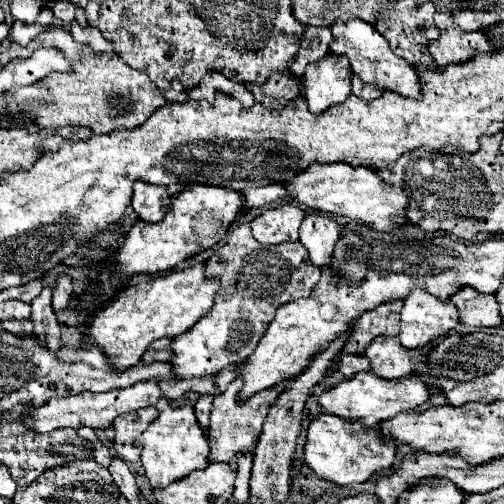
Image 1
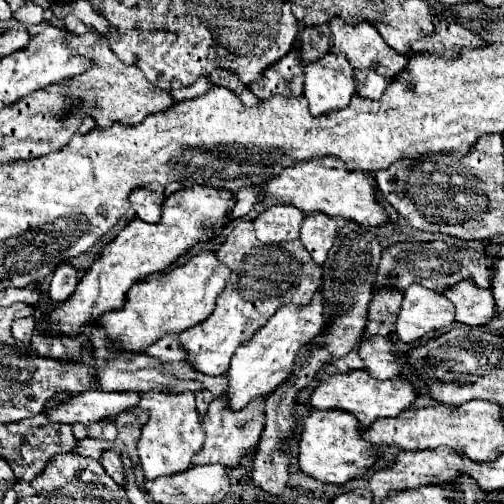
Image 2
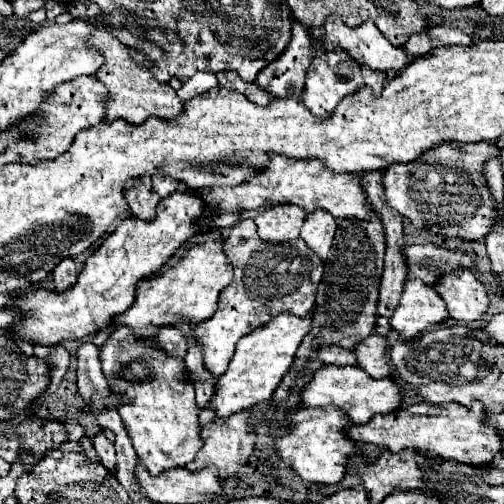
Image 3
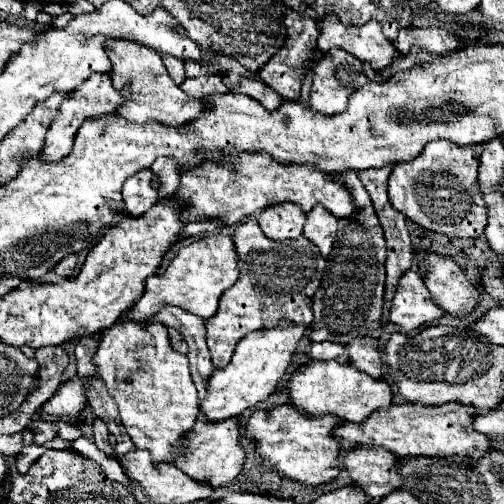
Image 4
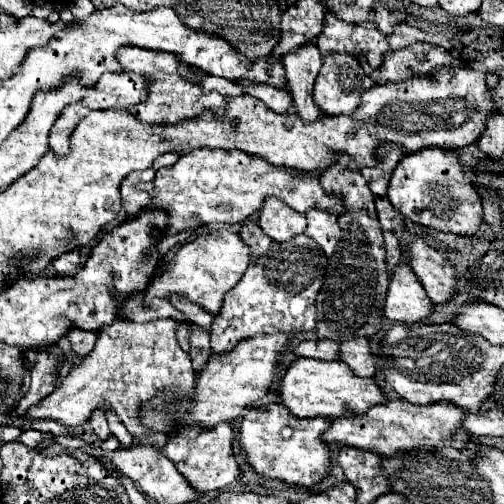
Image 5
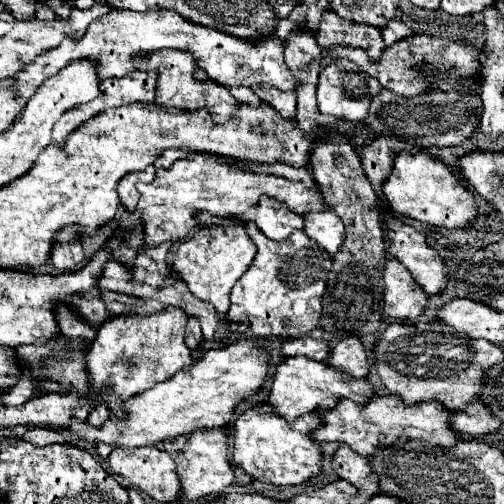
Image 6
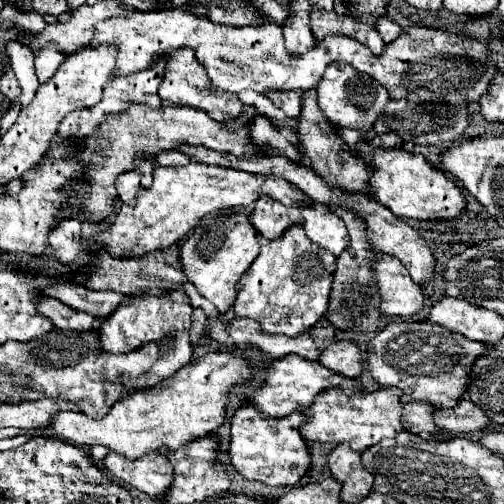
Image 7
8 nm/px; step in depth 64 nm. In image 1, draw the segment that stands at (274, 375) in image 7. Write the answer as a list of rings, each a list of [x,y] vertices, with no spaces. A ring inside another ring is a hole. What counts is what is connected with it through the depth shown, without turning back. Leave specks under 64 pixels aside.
[[[372,370],[370,372],[360,372],[358,376],[340,382],[336,388],[326,390],[320,394],[320,406],[328,414],[336,414],[340,418],[352,420],[352,422],[362,422],[366,428],[374,428],[384,420],[390,420],[398,416],[400,412],[414,410],[416,406],[428,402],[430,392],[428,386],[420,376],[406,376],[406,378],[396,378],[396,380],[386,380],[378,378]]]

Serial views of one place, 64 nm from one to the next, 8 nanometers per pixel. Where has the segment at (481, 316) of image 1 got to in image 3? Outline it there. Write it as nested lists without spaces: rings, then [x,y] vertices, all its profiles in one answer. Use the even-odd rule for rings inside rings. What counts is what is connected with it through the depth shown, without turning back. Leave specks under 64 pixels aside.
[[[456,270],[454,274],[444,276],[434,290],[444,298],[454,320],[474,322],[482,320],[482,316],[488,312],[488,294],[470,270]]]

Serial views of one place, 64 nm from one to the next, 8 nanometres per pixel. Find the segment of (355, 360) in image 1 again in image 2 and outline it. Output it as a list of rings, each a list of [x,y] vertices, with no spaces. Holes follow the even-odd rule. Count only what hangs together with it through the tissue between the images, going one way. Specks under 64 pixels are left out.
[[[352,350],[348,352],[348,356],[342,356],[338,360],[334,360],[334,366],[338,372],[352,372],[352,370],[364,370],[364,362],[360,360],[358,352]]]

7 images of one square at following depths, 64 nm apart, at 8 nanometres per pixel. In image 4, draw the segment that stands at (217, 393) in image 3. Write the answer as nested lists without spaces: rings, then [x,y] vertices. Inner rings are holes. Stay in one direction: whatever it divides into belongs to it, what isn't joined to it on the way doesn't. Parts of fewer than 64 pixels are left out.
[[[280,320],[276,328],[264,328],[244,336],[236,344],[230,364],[224,370],[214,370],[212,378],[208,380],[208,396],[200,404],[200,412],[206,414],[208,420],[216,422],[240,416],[254,404],[264,402],[276,390],[276,384],[280,382],[284,370],[288,368],[292,354],[296,352],[304,332],[306,326],[296,326],[290,320]]]

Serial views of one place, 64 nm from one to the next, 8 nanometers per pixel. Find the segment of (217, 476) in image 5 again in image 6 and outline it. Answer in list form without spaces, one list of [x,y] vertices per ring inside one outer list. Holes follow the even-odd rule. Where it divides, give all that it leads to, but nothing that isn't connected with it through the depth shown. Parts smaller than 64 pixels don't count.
[[[214,428],[208,432],[196,432],[194,436],[186,438],[186,446],[198,446],[198,452],[188,452],[184,460],[178,462],[178,476],[182,482],[182,500],[184,502],[192,502],[192,500],[200,500],[208,494],[216,494],[222,492],[226,486],[232,484],[234,480],[234,470],[230,466],[228,460],[228,428]]]

